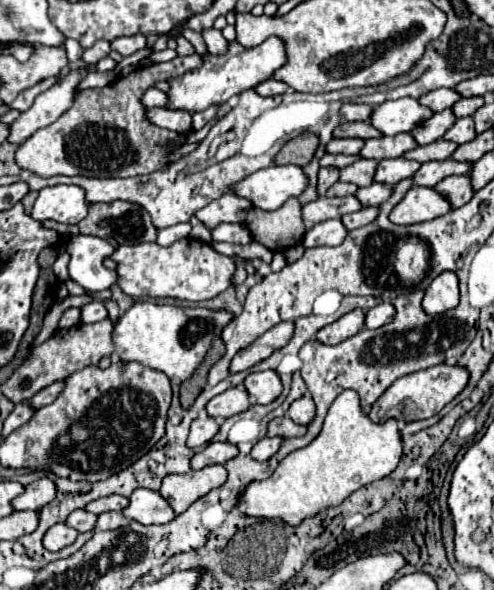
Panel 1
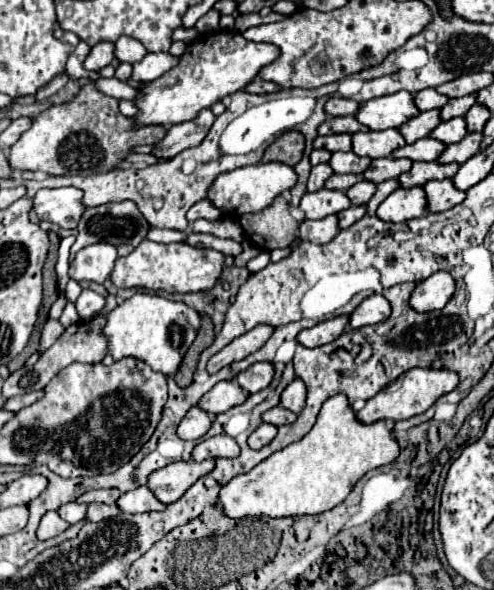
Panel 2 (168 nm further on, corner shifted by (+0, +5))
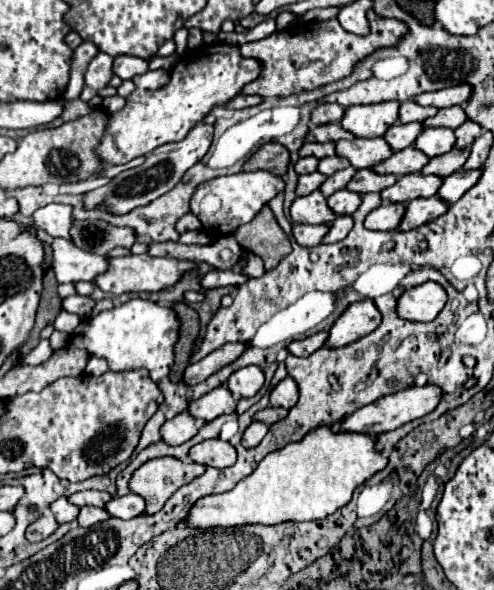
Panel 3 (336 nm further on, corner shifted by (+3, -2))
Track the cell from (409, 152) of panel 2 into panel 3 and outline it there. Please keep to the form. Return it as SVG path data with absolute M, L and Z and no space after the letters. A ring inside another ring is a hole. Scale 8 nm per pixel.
M410 146L404 148L400 152L394 152L388 160L380 162L378 166L374 166L372 170L376 170L378 174L396 174L396 176L404 176L404 174L412 174L412 172L420 172L426 164L428 164L428 156L424 152L420 152L418 148Z

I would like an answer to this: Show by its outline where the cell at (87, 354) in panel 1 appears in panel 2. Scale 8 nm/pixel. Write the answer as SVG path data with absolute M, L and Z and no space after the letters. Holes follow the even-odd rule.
M97 317L97 319L89 321L89 323L79 321L79 323L69 325L65 329L65 333L55 341L55 345L49 351L45 351L31 369L21 367L19 371L15 371L11 377L5 379L3 395L9 399L9 397L23 395L23 393L29 393L29 391L39 391L51 381L51 377L55 377L61 369L65 369L67 365L71 365L75 361L79 361L79 363L99 363L107 355L107 341L105 341L105 337L101 333L103 325L105 325L105 317Z

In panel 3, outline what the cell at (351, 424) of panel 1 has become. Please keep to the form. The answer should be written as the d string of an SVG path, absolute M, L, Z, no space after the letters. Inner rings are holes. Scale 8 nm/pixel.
M318 426L310 430L300 442L292 442L284 446L282 450L276 450L268 454L258 468L240 480L232 490L222 494L212 494L206 498L200 498L192 512L188 514L188 524L196 528L228 528L228 526L244 526L244 524L282 524L282 522L302 522L302 520L320 520L342 506L346 506L352 498L352 492L356 486L364 484L368 478L372 478L378 470L384 470L388 464L388 458L376 450L376 442L368 434L356 434L356 432L344 432L340 426Z

